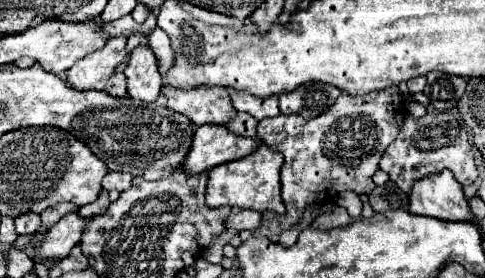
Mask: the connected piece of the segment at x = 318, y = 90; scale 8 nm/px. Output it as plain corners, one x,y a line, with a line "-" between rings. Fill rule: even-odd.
311,81
293,91
285,91
279,97
279,107
281,107
281,113
285,115
297,113
297,115
303,115
305,119
313,119
321,115
321,111
327,111
339,95
341,91
337,87

